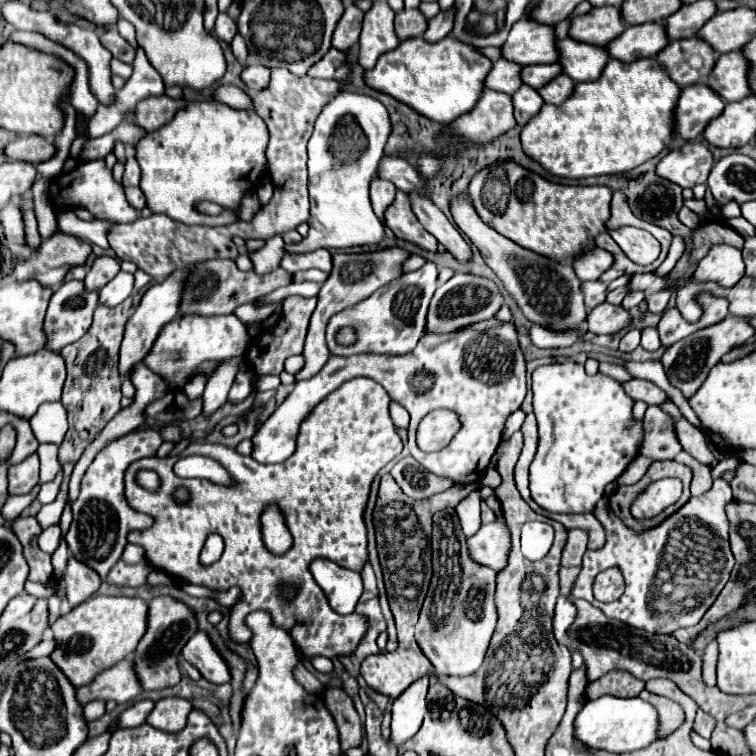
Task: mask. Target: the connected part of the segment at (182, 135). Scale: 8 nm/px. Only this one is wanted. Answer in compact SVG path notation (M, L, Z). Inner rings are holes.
M191 102L187 108L175 114L175 118L151 132L137 144L137 162L141 166L141 190L147 196L147 206L153 212L163 212L173 220L183 224L205 224L205 226L223 226L239 220L237 210L241 198L247 192L253 192L261 186L263 176L267 174L267 148L269 132L261 116L257 112L233 110L225 104L217 102ZM209 200L223 206L219 216L205 216L195 210L195 202Z

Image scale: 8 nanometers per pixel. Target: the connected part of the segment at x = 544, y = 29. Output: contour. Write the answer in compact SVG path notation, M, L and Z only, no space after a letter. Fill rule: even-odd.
M523 18L513 24L509 38L503 44L503 54L507 60L521 66L551 64L559 58L559 50L555 44L555 26Z

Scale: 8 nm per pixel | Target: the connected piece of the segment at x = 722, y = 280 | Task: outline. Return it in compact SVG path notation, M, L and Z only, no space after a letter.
M715 244L693 272L693 280L715 280L721 286L733 286L743 276L745 264L741 258L741 250L727 244Z

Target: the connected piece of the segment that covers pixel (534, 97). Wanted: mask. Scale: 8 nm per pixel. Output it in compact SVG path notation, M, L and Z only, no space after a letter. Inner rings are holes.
M523 84L515 94L513 94L513 104L515 104L515 118L519 126L525 126L543 106L543 98L539 98L539 92L535 88L527 88Z

